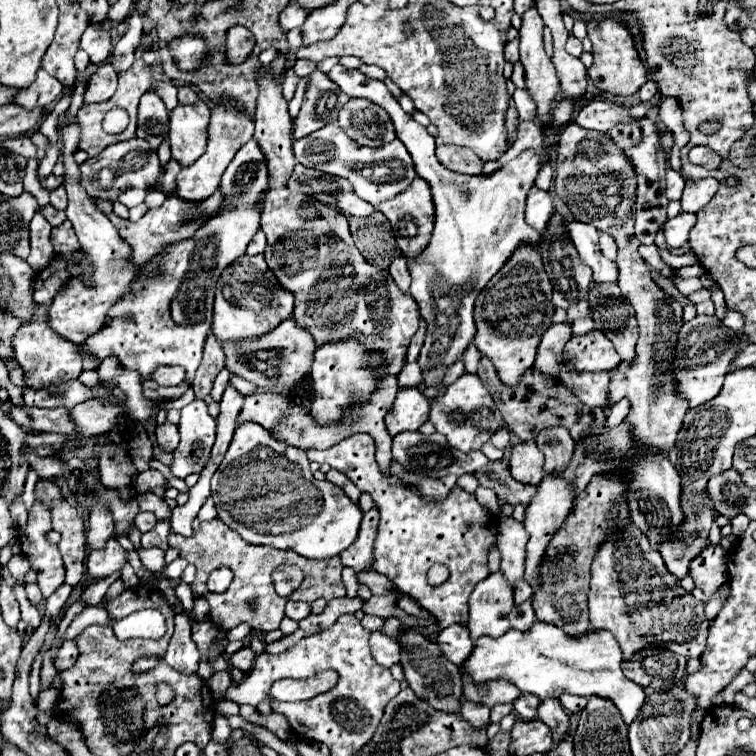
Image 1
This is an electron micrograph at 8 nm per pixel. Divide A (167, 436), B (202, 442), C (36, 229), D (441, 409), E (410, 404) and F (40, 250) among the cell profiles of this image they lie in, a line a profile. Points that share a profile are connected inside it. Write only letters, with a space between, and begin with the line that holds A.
A
B
C F
D
E

